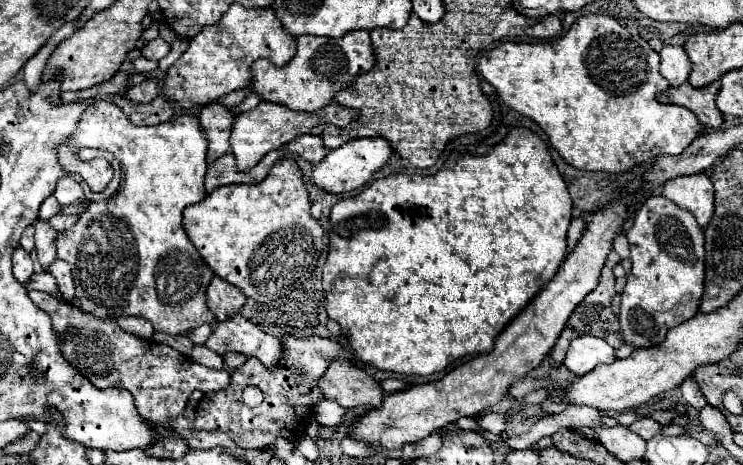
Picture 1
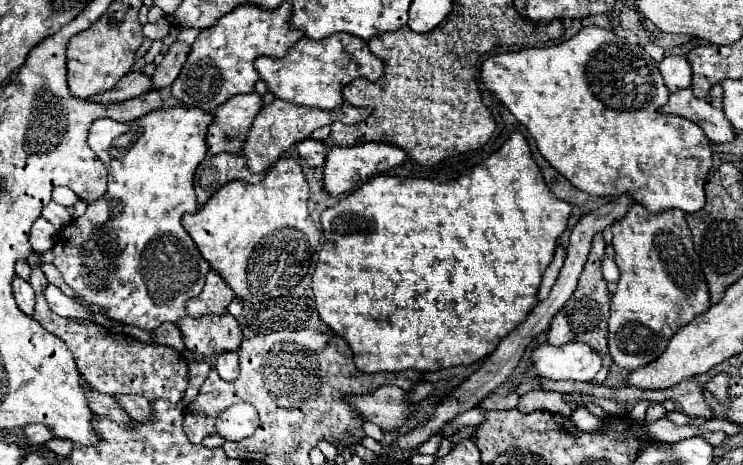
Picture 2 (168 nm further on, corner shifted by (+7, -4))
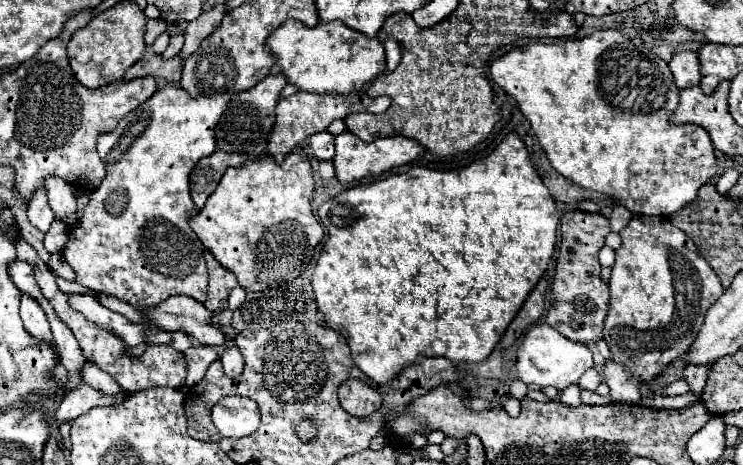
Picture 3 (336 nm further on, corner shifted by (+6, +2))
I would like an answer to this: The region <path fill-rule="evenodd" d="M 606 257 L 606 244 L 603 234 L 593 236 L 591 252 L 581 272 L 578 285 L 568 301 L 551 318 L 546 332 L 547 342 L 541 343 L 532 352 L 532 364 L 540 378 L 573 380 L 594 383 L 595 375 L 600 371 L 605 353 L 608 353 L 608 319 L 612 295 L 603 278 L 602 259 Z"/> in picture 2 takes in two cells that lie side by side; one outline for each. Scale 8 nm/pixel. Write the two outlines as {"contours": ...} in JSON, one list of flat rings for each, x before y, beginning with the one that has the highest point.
{"contours":[[[603,234,593,236,591,252,581,272,578,285,568,301,558,313,551,318,550,326,546,332,547,342,554,346,569,342,582,342,599,353,599,356,608,353,608,319,612,295,607,288,607,280,603,278,602,259,606,257,606,244]],[[549,342,541,343,532,352,532,364,540,378,573,380,594,383,603,359,599,353,582,342,569,342,554,346]]]}

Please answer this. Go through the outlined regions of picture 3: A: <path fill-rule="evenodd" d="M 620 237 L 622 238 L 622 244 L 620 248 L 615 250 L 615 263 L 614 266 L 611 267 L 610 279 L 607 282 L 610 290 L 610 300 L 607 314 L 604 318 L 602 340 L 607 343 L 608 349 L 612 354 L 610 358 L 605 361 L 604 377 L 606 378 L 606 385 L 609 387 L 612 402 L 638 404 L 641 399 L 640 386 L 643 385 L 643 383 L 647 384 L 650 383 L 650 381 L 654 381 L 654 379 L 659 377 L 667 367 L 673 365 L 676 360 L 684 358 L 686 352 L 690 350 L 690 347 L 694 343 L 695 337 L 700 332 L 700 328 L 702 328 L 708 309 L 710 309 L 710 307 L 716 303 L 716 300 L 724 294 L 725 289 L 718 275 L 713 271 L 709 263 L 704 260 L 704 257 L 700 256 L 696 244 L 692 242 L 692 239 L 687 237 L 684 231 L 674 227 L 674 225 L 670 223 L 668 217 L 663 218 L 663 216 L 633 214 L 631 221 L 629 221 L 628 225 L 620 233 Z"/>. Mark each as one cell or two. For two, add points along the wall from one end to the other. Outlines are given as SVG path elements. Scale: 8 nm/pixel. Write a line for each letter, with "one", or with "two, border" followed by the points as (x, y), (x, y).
A: one

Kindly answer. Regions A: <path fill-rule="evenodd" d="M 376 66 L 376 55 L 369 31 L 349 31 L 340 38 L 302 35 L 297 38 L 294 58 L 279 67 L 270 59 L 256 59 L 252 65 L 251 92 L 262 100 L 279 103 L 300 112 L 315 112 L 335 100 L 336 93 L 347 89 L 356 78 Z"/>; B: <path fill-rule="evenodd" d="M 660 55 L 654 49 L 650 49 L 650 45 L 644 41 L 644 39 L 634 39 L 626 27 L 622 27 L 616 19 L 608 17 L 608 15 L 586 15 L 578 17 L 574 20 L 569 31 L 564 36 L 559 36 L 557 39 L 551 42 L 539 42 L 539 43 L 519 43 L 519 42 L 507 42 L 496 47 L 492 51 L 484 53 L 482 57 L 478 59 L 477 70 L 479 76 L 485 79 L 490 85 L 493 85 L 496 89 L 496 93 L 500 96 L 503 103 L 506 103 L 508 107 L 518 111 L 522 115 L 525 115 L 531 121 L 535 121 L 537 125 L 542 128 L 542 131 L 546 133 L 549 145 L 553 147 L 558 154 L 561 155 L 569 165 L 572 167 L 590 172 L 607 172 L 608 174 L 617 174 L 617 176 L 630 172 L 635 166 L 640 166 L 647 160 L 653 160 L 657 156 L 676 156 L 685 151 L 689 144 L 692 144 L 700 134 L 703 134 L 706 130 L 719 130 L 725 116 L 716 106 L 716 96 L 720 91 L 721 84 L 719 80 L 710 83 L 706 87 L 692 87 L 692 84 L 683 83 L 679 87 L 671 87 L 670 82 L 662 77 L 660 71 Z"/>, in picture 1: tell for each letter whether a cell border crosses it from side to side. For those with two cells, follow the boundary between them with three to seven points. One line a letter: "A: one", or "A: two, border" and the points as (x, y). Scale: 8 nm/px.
A: one
B: two, border (670, 87), (659, 93), (656, 98), (660, 102), (687, 108), (704, 129)

